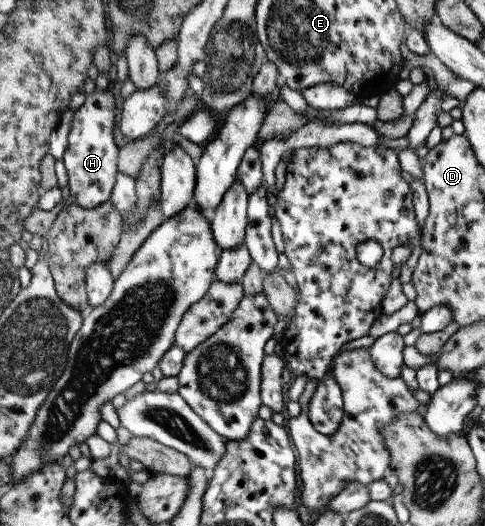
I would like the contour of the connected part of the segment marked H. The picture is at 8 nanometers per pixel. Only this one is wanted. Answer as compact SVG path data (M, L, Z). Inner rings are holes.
M107 86L86 96L85 102L74 111L68 134L68 145L62 157L69 179L68 189L76 206L90 208L110 200L116 183L119 147L114 141L116 117L115 97Z

